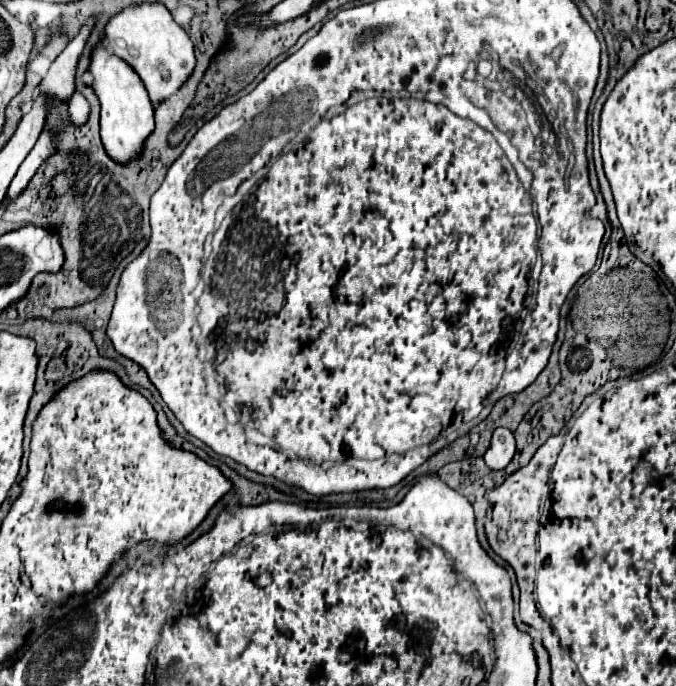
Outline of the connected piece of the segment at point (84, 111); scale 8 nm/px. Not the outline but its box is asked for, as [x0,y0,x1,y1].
[66,92,90,126]

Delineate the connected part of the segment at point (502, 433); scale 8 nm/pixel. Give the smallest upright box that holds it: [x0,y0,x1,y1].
[484,428,516,470]

